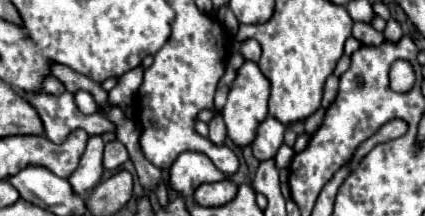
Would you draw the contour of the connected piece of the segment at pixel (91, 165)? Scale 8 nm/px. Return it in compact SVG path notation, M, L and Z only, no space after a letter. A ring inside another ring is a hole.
M99 136L89 138L77 170L69 176L69 184L75 194L83 196L85 192L89 192L91 188L95 188L99 184L101 174L103 174L103 162L101 162L103 146L105 144L103 144L103 140L99 140Z

